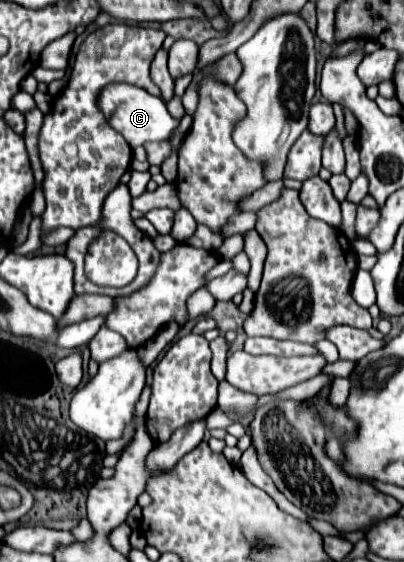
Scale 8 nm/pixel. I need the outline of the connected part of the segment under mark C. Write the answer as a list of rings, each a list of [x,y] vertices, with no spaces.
[[[114,82],[114,84],[108,84],[106,88],[102,88],[102,92],[98,94],[98,108],[104,114],[104,118],[108,120],[108,124],[116,132],[120,132],[132,148],[142,146],[146,142],[168,140],[172,136],[172,130],[178,126],[178,120],[174,120],[170,116],[162,98],[152,96],[146,90],[132,86],[132,84]]]

